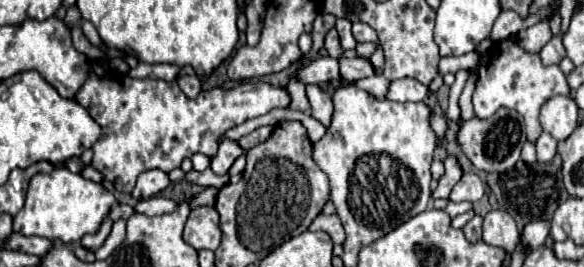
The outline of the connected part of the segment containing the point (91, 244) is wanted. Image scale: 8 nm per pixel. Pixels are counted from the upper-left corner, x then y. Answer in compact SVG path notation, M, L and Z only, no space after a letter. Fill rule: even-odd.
M105 218L105 222L101 224L101 228L99 228L99 232L97 234L87 234L83 240L81 240L81 246L85 246L87 250L97 250L105 240L107 240L107 236L109 236L109 232L111 232L111 226L113 226L113 220L111 218Z

